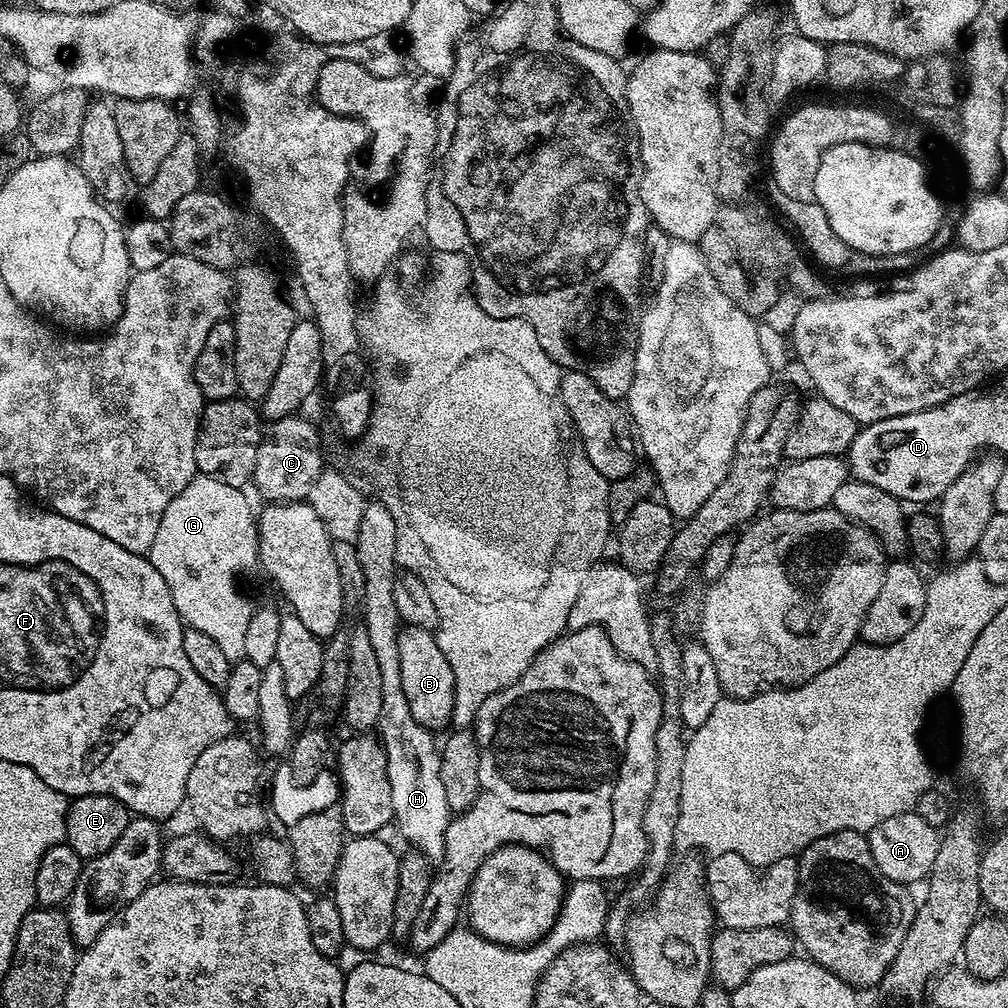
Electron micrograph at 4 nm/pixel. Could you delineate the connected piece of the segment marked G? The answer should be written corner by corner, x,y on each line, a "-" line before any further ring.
197,474
195,478
166,506
162,514
162,522
158,526
158,534
154,534
154,542
146,553
148,561
166,578
166,586
170,586
170,594
174,598
174,606
185,625
194,630
202,630
209,638
214,638
222,649
222,654
230,661
243,657
246,646
246,626
250,626
254,605
236,589
236,575
247,568
256,568
260,551
260,530
258,512
248,501
244,488
226,486
226,482
218,482
218,478
210,478

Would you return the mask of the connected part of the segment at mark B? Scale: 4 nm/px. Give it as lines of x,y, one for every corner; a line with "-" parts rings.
404,626
397,634
398,665
401,667
402,691
406,694
410,711
422,726
437,730
452,719
454,706
454,670
446,662
441,641
432,637
426,628

